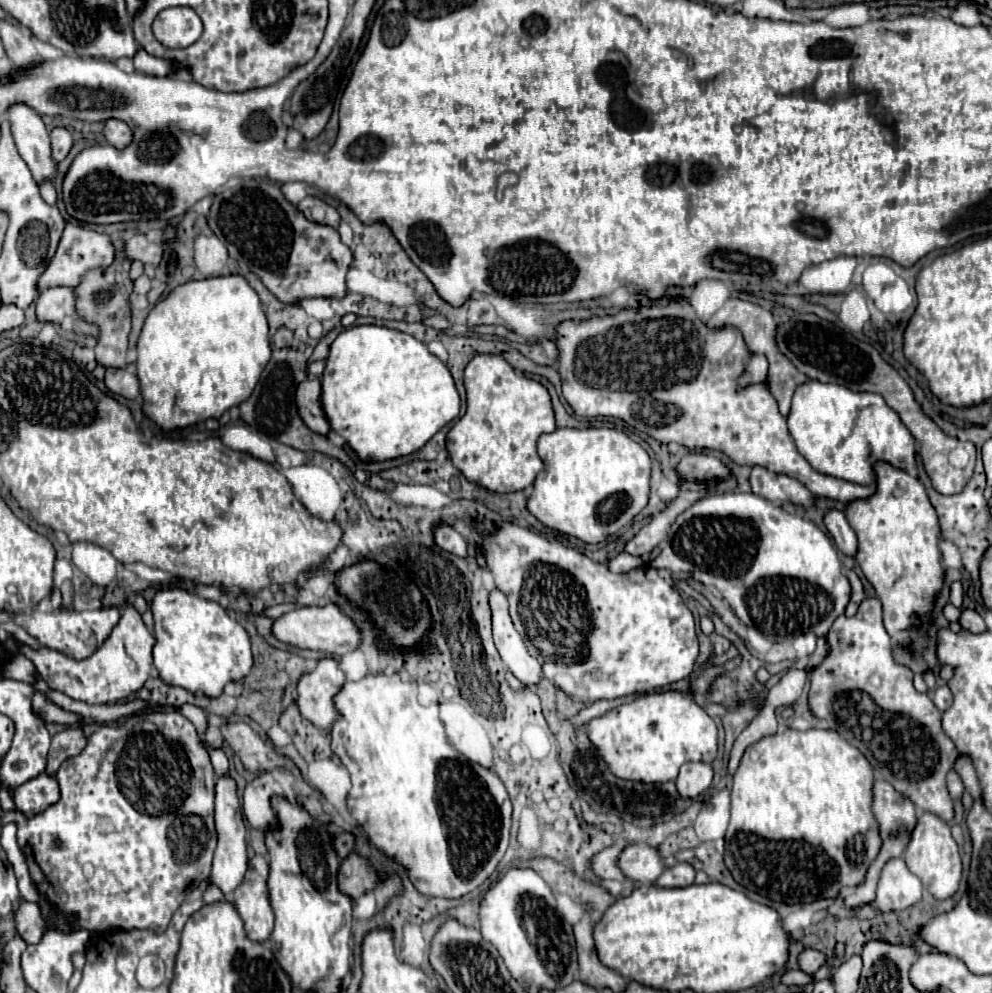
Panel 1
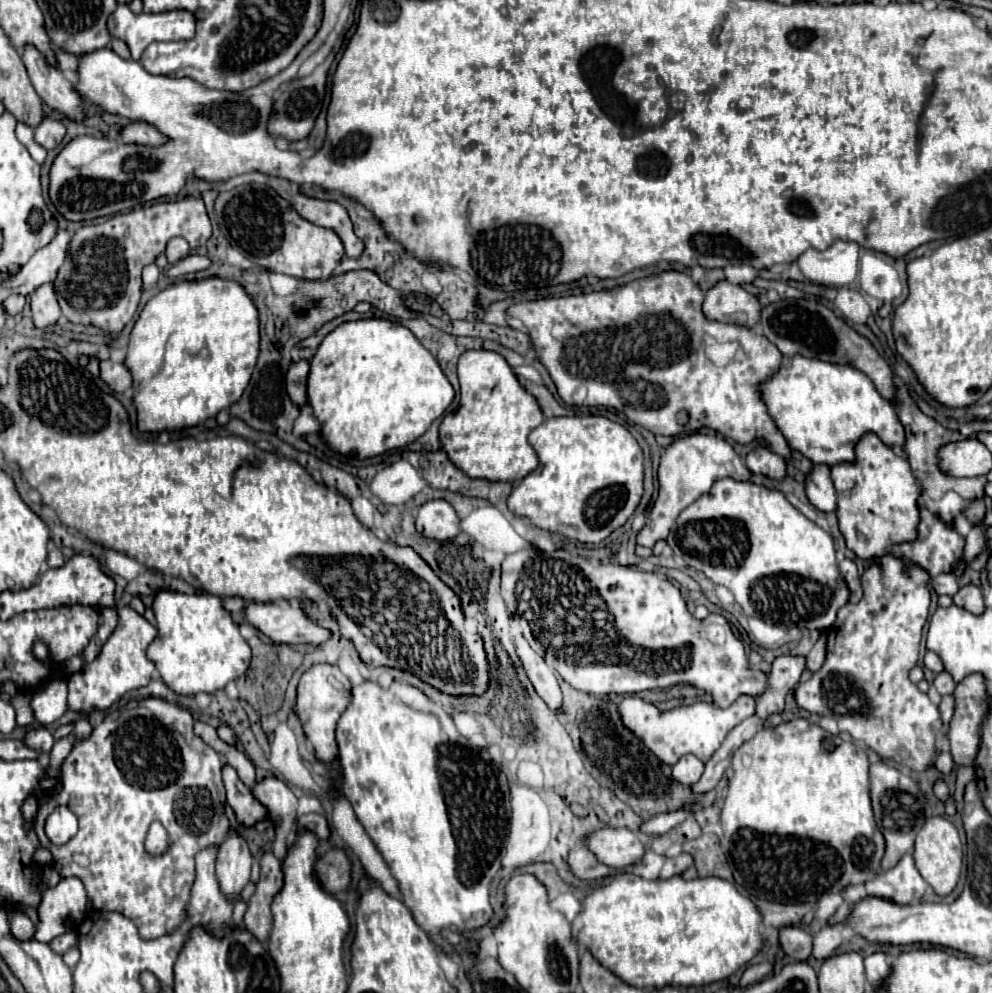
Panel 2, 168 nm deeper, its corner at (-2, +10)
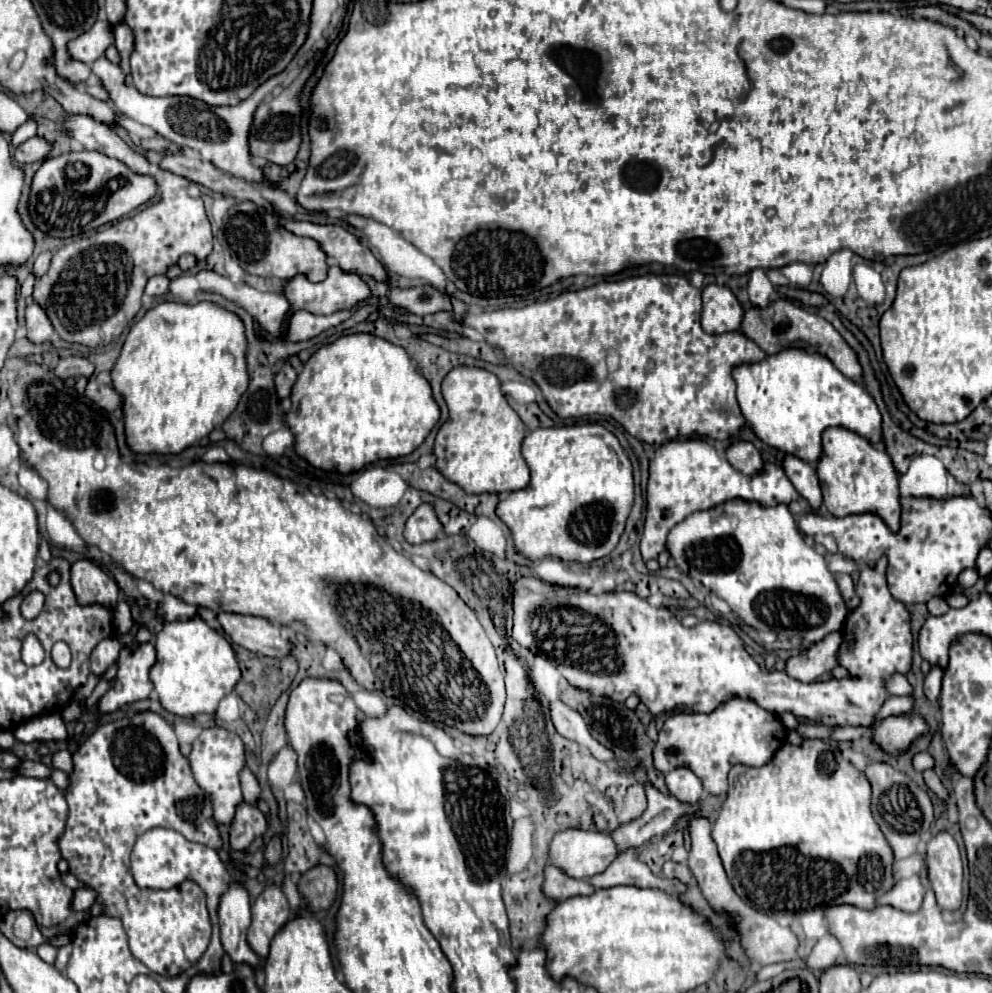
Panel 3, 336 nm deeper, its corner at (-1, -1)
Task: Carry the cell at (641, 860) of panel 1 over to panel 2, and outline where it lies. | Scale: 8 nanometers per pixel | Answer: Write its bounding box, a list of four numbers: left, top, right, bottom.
[585,828,643,868]

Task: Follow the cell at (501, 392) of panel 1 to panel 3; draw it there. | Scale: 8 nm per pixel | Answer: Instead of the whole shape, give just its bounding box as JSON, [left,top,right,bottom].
[436,365,530,493]

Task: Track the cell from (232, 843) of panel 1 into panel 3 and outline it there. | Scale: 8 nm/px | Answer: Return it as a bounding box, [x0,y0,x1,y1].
[218,881,258,967]

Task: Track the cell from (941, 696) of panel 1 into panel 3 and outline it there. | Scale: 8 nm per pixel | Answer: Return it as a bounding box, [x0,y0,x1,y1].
[924,667,942,701]

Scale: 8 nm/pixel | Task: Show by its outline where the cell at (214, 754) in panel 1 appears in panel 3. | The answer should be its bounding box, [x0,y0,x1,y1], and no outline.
[230,803,268,849]

